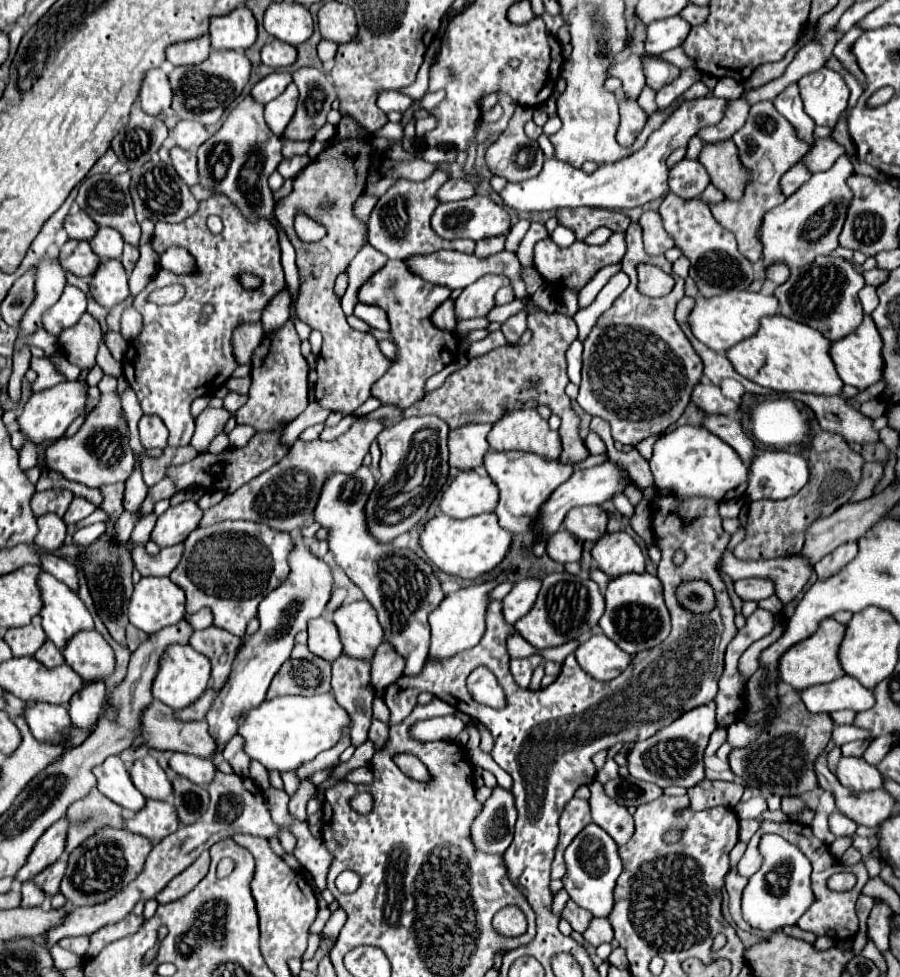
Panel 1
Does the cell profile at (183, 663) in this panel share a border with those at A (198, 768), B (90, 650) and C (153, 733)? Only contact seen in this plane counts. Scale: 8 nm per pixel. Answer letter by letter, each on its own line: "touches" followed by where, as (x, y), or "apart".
A: apart
B: apart
C: touches (164, 704)

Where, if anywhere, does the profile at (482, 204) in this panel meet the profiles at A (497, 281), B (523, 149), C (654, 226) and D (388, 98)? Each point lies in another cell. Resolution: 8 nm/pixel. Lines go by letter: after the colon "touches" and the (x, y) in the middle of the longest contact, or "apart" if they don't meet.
A: apart
B: apart
C: apart
D: apart

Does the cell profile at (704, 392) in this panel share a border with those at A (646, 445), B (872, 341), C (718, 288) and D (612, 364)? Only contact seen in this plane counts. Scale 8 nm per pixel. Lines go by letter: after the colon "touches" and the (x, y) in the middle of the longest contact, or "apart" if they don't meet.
A: apart
B: apart
C: apart
D: touches (693, 390)

